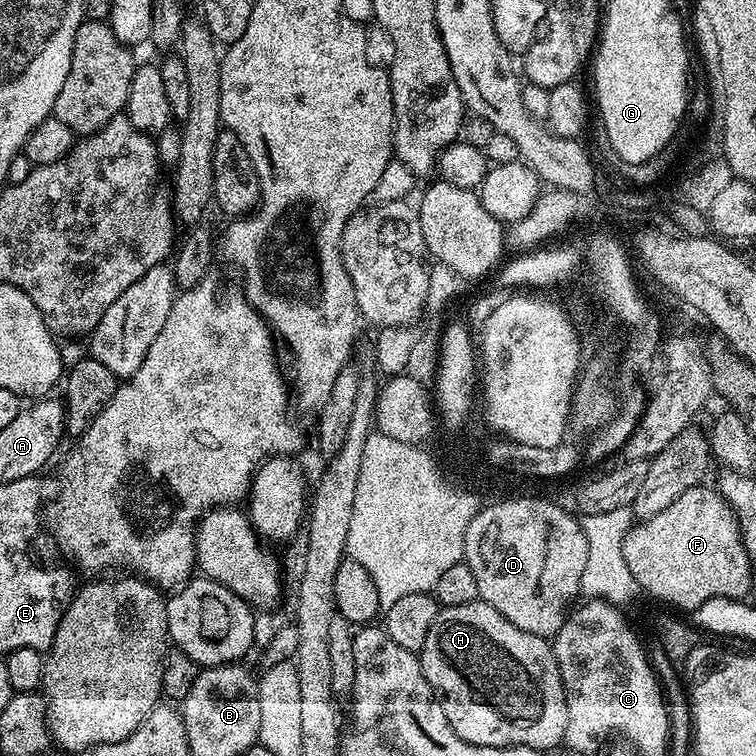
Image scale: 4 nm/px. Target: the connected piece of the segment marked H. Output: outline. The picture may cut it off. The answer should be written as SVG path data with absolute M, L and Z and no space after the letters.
M478 599L474 602L466 602L466 606L441 607L440 613L434 618L434 626L430 626L430 634L426 634L426 646L418 654L422 674L426 682L436 693L440 704L444 707L446 718L458 734L466 742L474 746L490 746L491 748L513 748L514 746L530 746L536 748L541 754L547 753L547 748L561 747L564 744L566 734L566 694L564 693L564 683L560 677L560 667L552 653L552 645L547 639L539 637L538 634L527 633L514 626L513 622L508 621L484 600Z

